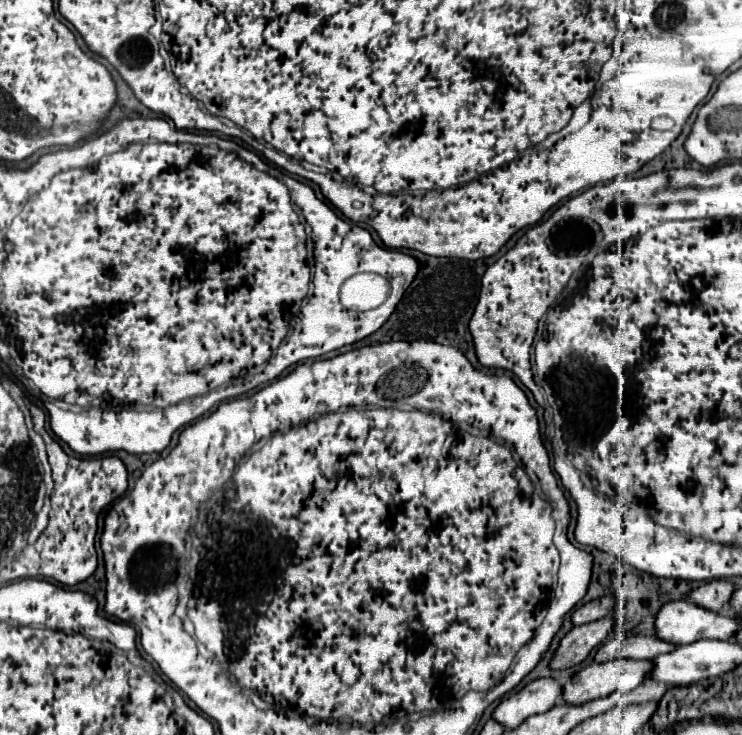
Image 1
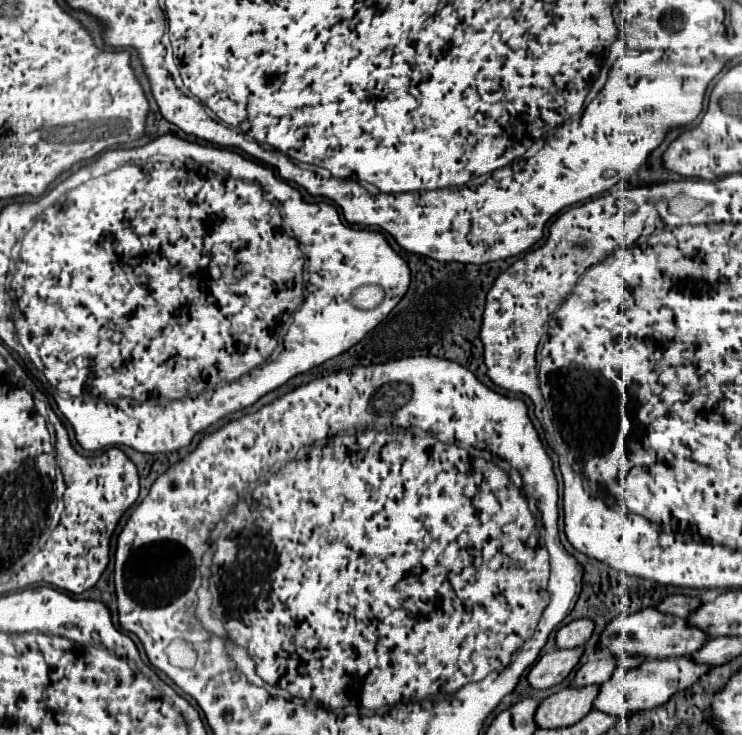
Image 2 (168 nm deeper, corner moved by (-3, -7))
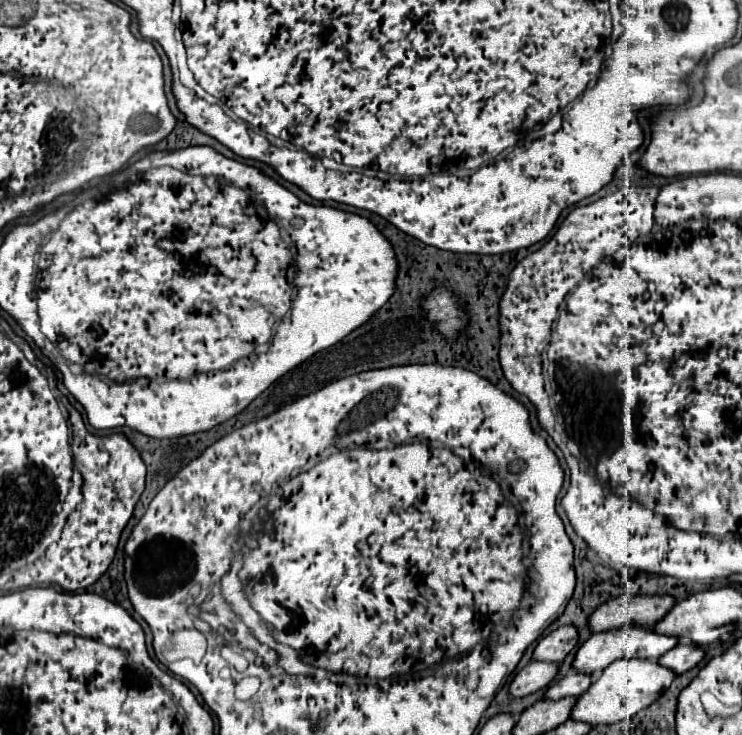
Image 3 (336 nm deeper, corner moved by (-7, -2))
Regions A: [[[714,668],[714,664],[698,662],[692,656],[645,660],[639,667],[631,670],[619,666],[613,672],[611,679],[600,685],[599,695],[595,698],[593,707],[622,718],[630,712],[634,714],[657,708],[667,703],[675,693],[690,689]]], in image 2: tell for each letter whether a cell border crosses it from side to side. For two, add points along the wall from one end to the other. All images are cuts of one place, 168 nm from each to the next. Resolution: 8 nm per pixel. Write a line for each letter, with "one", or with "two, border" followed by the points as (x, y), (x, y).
A: one

